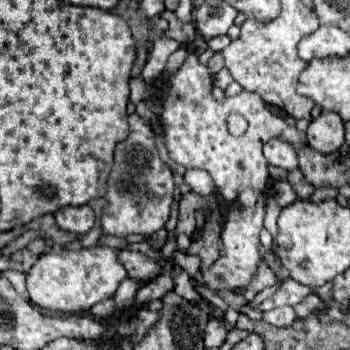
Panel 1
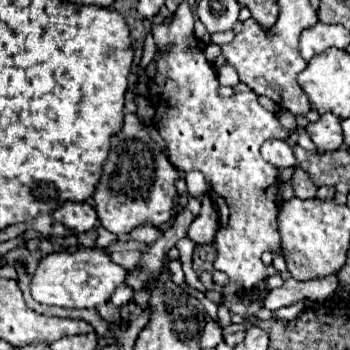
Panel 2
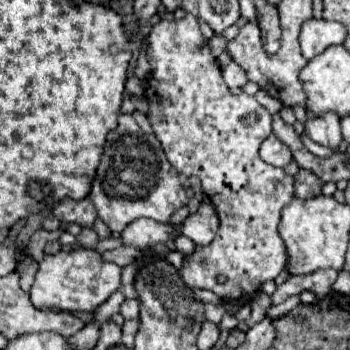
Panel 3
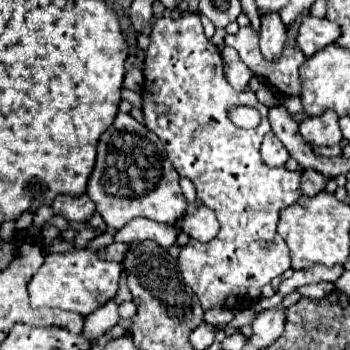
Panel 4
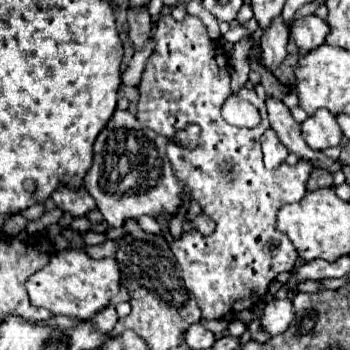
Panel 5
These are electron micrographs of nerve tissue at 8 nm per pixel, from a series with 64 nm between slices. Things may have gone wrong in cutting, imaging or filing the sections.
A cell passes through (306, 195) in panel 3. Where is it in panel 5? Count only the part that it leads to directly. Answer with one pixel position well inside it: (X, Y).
(319, 178)

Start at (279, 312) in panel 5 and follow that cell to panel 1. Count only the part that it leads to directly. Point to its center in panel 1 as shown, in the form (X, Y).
(249, 349)

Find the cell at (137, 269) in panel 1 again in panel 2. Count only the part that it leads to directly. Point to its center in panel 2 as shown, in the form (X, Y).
(130, 260)

